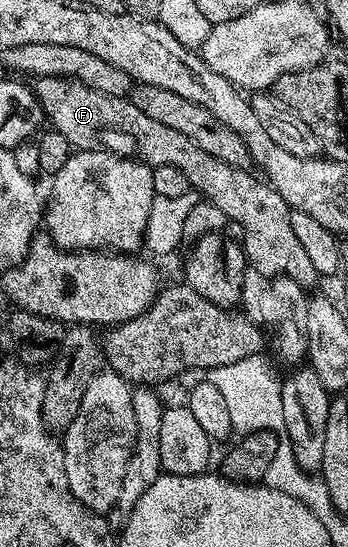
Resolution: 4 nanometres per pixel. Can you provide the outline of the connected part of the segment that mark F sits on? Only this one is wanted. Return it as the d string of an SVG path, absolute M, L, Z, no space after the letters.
M62 77L35 80L34 90L43 118L52 122L49 123L51 130L62 133L73 148L80 149L86 145L90 151L118 149L116 147L128 135L137 151L135 154L143 162L152 167L170 165L182 172L193 192L218 205L229 220L242 225L244 257L251 270L263 275L285 275L305 289L311 289L318 282L314 264L310 262L310 257L306 257L290 225L292 208L282 201L282 193L275 191L261 176L256 177L252 174L255 172L247 168L228 165L211 156L182 133L151 119L127 96L101 93Z

